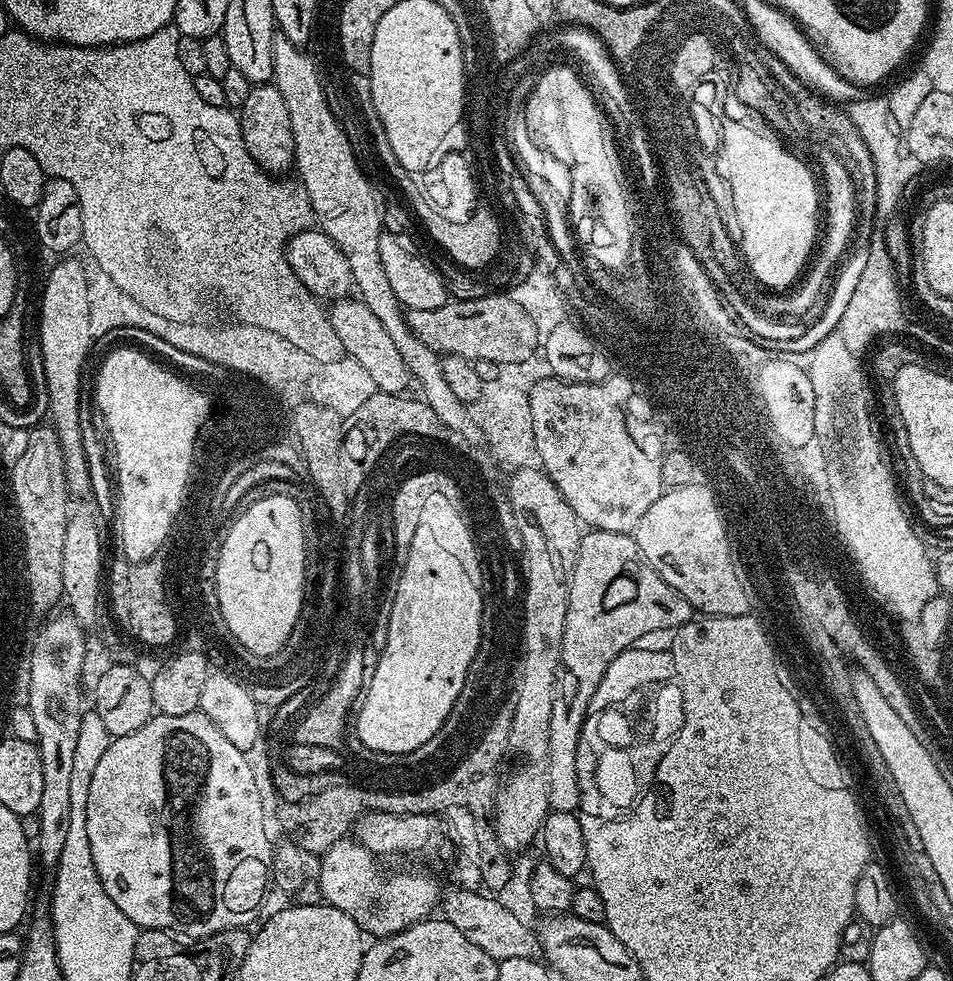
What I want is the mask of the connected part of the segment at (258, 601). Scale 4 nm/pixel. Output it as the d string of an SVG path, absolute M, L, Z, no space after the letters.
M264 496L254 501L227 525L218 554L218 602L226 614L226 626L231 639L236 639L257 658L275 656L279 652L292 632L296 608L300 608L300 586L304 583L303 511L301 501L292 496Z

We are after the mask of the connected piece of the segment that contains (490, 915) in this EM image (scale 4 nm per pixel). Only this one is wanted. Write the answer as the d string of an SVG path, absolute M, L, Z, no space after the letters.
M452 886L449 892L447 889L443 893L442 916L454 926L458 926L458 930L462 930L462 934L466 934L466 938L470 938L474 946L486 950L486 954L490 954L490 958L498 962L506 958L535 960L541 955L539 935L533 929L531 932L495 895Z

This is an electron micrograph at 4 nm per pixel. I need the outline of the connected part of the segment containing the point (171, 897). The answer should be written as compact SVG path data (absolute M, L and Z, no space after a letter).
M199 710L181 716L161 716L156 714L146 722L146 726L134 730L134 734L115 737L106 750L106 754L102 754L102 759L94 770L94 778L90 778L90 794L86 794L86 835L90 838L90 855L94 857L94 870L98 870L98 878L102 882L106 894L110 894L110 898L114 898L114 906L118 906L118 910L122 910L122 914L126 914L126 918L130 918L130 922L134 922L137 929L171 932L179 934L181 937L189 936L192 939L189 941L192 942L204 942L209 938L216 938L219 932L228 932L231 928L240 928L243 924L251 922L256 907L264 900L264 891L270 888L274 844L268 841L267 826L269 825L262 814L262 798L259 797L257 787L254 786L253 775L250 774L249 767L246 766L243 751L238 746L234 746L234 742L228 741L222 735L222 730L218 730L218 726L214 726L214 722L210 722L210 718L206 718L204 713Z

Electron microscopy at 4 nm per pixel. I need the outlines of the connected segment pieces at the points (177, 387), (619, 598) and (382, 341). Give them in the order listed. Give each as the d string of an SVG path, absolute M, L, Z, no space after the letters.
M116 348L101 360L104 361L96 376L96 404L104 415L104 424L108 427L106 436L114 453L114 483L118 493L114 523L120 531L120 548L128 559L127 563L133 565L156 555L158 542L170 522L178 493L184 488L183 471L190 458L194 430L209 419L209 397L182 377L172 380L171 370L164 368L145 352Z
M588 530L581 535L572 581L568 583L561 669L556 677L554 710L550 710L549 805L560 810L579 809L578 742L584 718L589 715L590 700L610 662L626 649L639 645L647 632L675 630L693 616L692 605L643 560L640 547L629 533Z
M341 298L331 305L328 313L331 318L331 326L339 342L342 343L345 355L353 363L366 369L373 380L373 387L381 392L396 395L408 390L407 386L411 384L412 377L404 364L402 355L380 320L361 299Z

